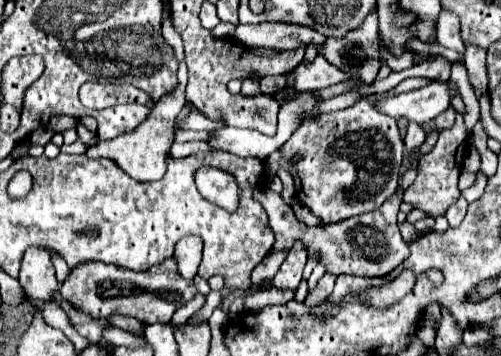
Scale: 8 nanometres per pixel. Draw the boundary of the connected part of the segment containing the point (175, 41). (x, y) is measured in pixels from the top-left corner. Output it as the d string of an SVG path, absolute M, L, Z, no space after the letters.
M170 17L162 24L162 35L164 40L168 42L168 46L172 46L174 54L176 54L176 60L182 62L184 60L183 42L180 35L174 30Z

